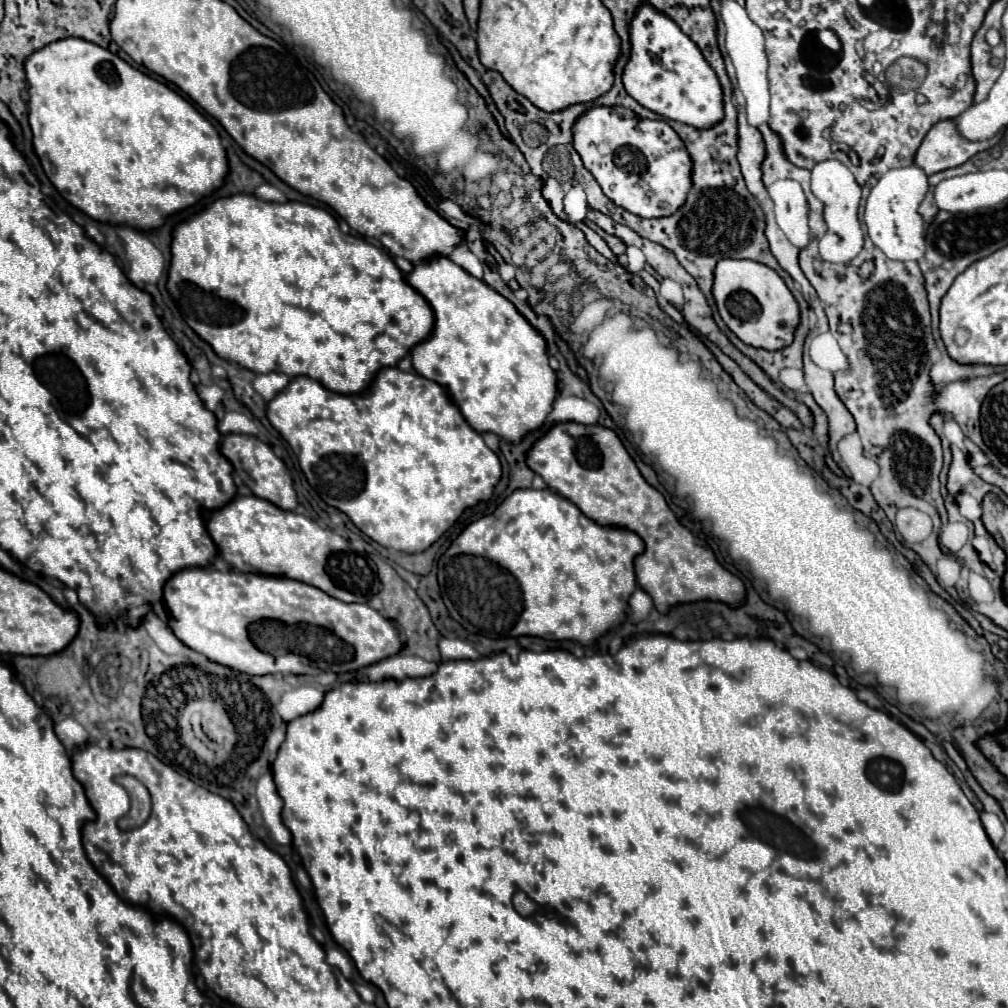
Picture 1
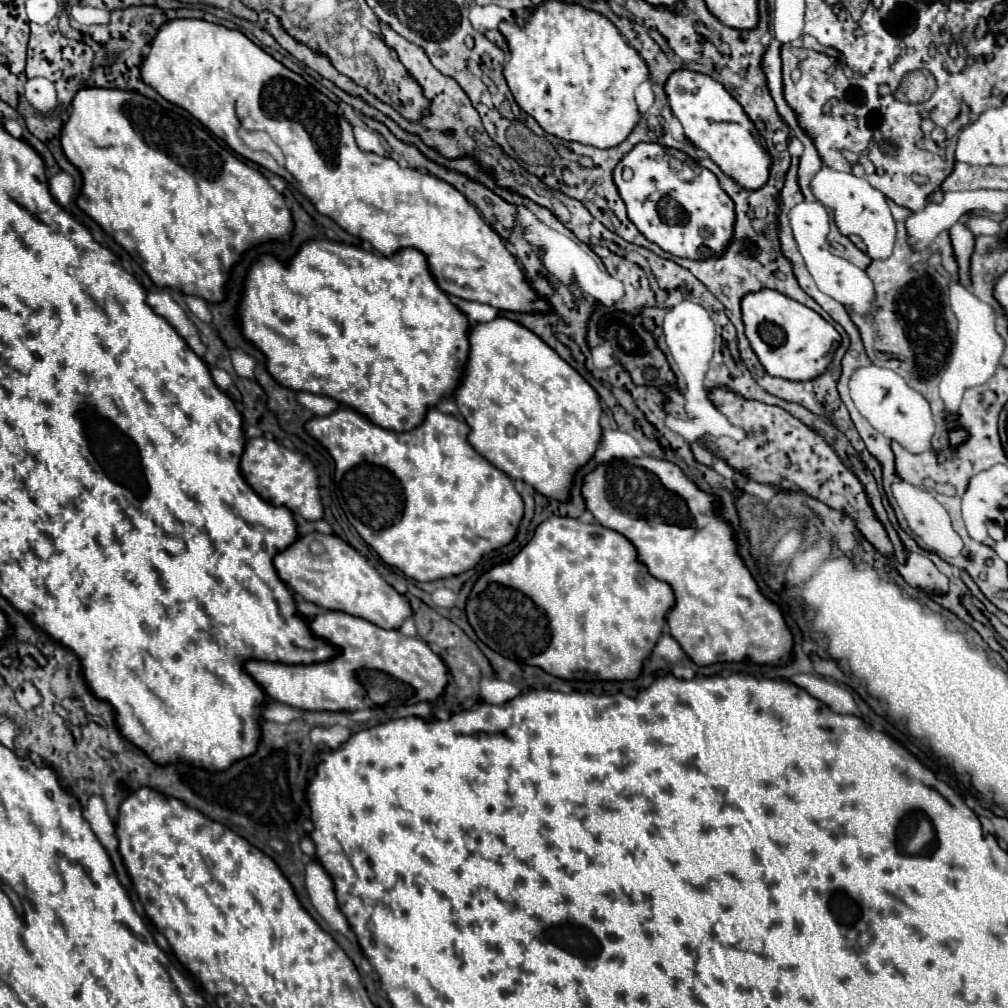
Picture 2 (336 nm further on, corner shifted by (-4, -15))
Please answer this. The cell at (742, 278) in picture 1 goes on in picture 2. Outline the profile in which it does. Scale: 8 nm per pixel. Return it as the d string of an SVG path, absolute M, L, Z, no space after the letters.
M761 289L755 293L749 293L741 299L741 311L743 311L743 323L745 323L745 335L755 351L755 355L759 357L761 365L765 367L765 371L773 377L781 377L781 379L789 379L789 381L807 381L807 379L815 379L817 375L821 375L827 365L831 363L833 351L839 345L839 333L835 331L835 327L831 323L827 323L819 313L815 313L813 309L781 295L779 291L773 289Z

